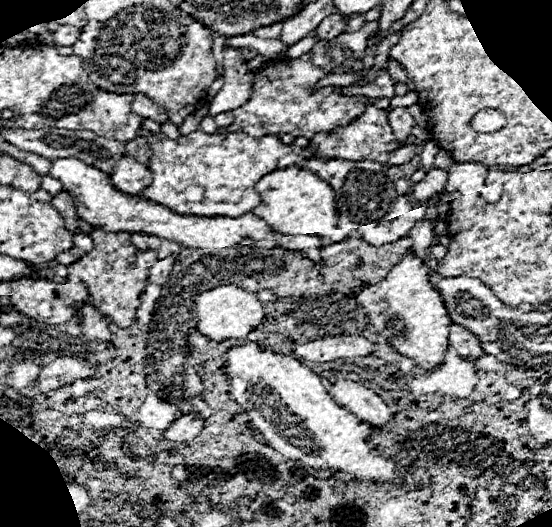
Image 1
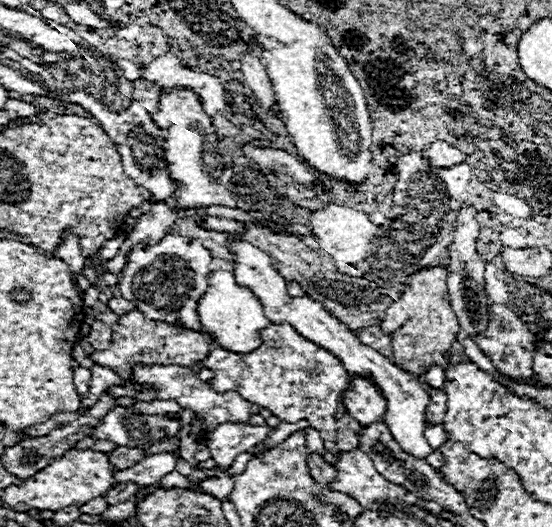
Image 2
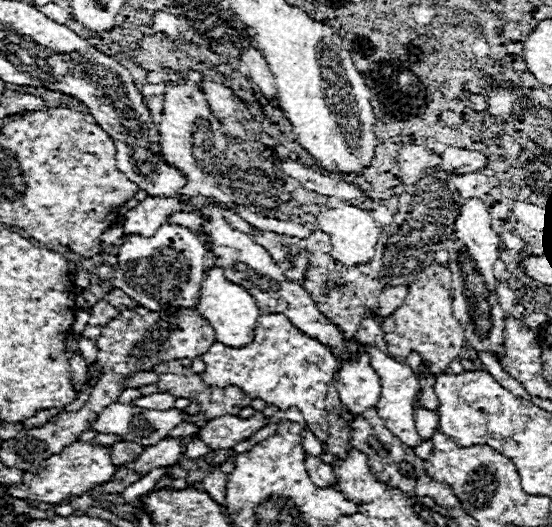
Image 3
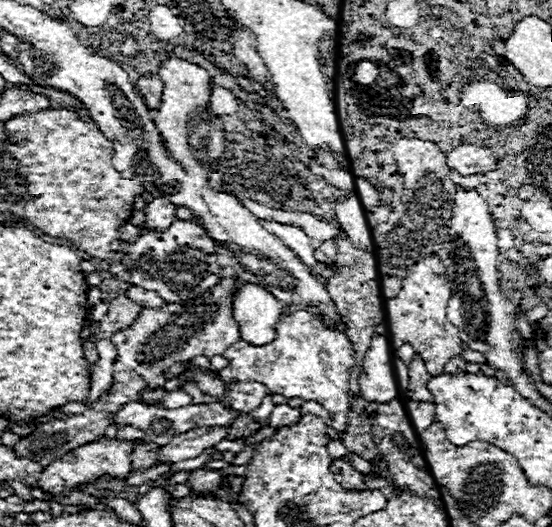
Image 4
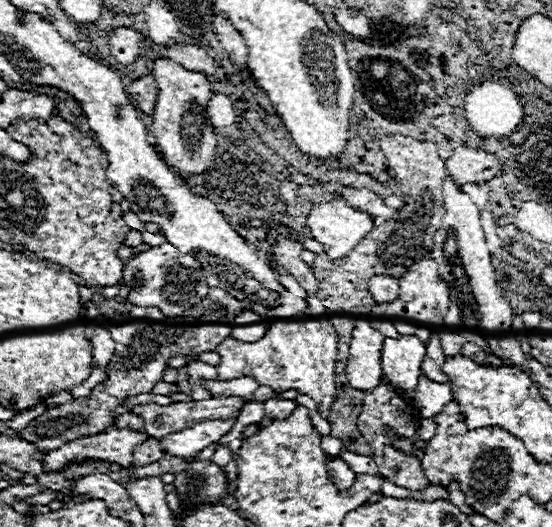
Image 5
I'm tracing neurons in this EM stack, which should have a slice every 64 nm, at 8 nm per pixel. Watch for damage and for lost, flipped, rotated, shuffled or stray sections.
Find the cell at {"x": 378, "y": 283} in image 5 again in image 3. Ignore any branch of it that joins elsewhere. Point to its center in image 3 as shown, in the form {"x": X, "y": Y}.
{"x": 393, "y": 297}

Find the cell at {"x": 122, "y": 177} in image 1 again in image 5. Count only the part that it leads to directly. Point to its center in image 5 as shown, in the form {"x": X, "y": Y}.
{"x": 363, "y": 365}

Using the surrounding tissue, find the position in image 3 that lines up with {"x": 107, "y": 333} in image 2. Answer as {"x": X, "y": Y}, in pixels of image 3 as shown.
{"x": 100, "y": 327}

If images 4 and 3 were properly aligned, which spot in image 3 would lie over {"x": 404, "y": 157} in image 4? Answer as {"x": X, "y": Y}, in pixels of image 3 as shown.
{"x": 407, "y": 157}

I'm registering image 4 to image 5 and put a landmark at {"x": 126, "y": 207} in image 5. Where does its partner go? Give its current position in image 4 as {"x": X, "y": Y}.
{"x": 149, "y": 190}

